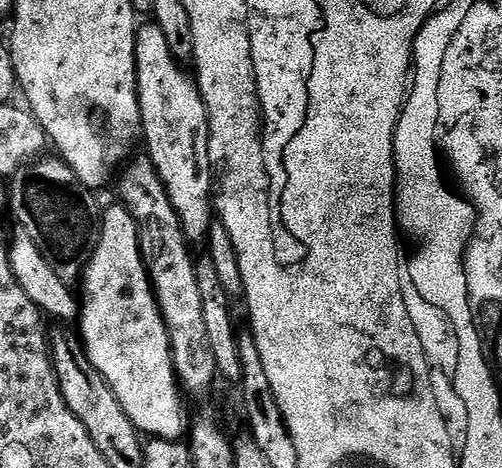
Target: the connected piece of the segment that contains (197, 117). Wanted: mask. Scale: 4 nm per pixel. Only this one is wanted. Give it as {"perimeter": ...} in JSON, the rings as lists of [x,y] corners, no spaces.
{"perimeter":[[[149,21],[138,26],[135,61],[137,62],[137,100],[141,110],[141,130],[143,143],[149,146],[147,158],[155,165],[157,176],[163,181],[167,197],[171,197],[173,211],[181,222],[181,232],[190,244],[208,240],[209,228],[215,223],[215,172],[209,161],[209,114],[197,80],[184,71],[182,64],[171,53],[171,45],[158,29],[157,24]]]}

